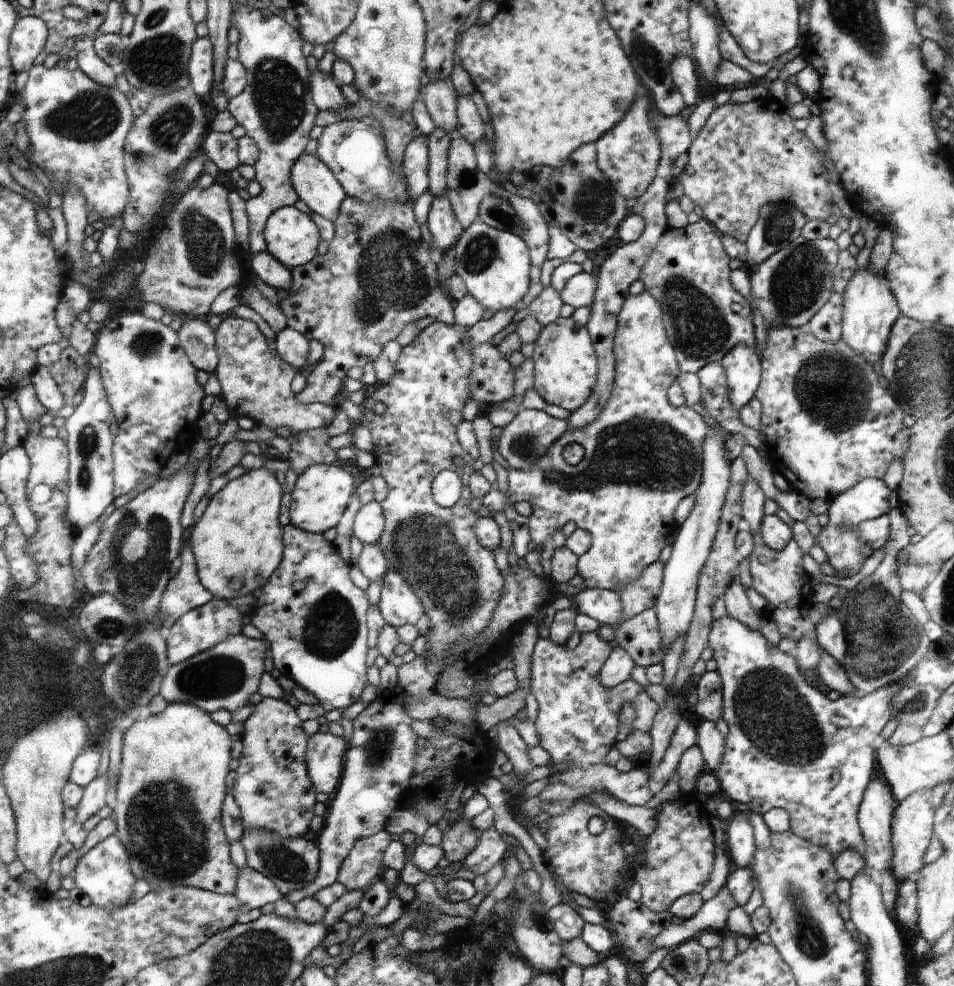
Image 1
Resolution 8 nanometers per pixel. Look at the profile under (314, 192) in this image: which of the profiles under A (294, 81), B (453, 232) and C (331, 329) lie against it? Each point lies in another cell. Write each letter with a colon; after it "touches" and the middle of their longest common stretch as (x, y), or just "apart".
A: touches (290, 176)
B: apart
C: touches (339, 208)

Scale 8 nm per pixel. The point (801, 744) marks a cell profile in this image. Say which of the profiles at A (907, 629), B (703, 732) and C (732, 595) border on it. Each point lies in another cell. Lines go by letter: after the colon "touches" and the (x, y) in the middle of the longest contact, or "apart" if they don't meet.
A: touches (881, 687)
B: touches (722, 756)
C: touches (742, 622)

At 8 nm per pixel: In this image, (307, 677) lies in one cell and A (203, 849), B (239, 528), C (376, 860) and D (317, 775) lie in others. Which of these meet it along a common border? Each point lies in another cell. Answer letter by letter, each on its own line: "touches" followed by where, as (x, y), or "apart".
A: apart
B: touches (280, 564)
C: apart
D: apart

